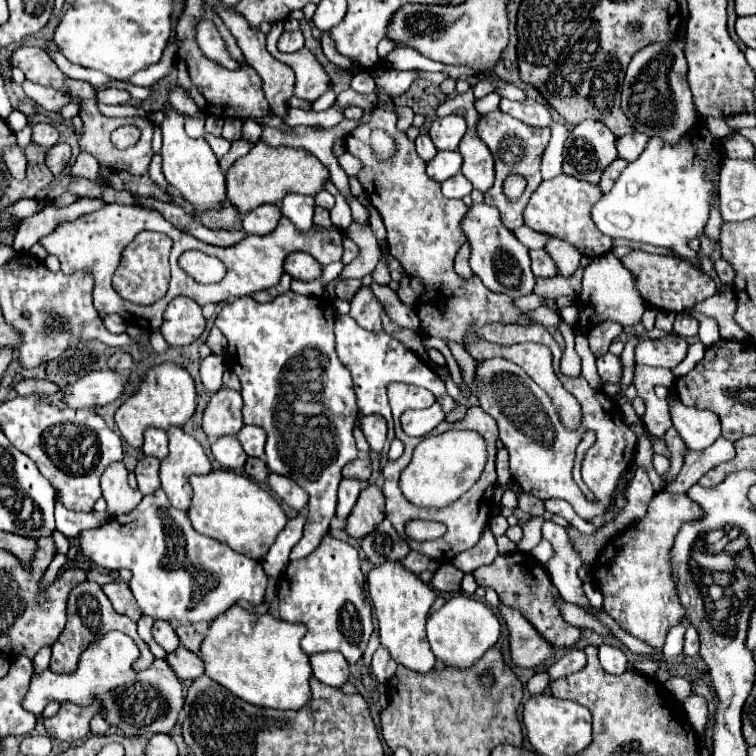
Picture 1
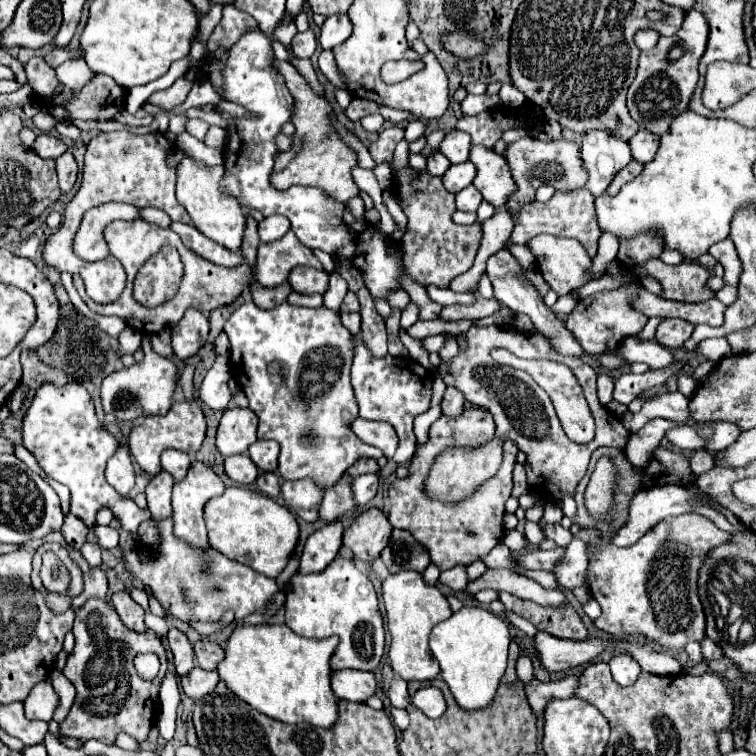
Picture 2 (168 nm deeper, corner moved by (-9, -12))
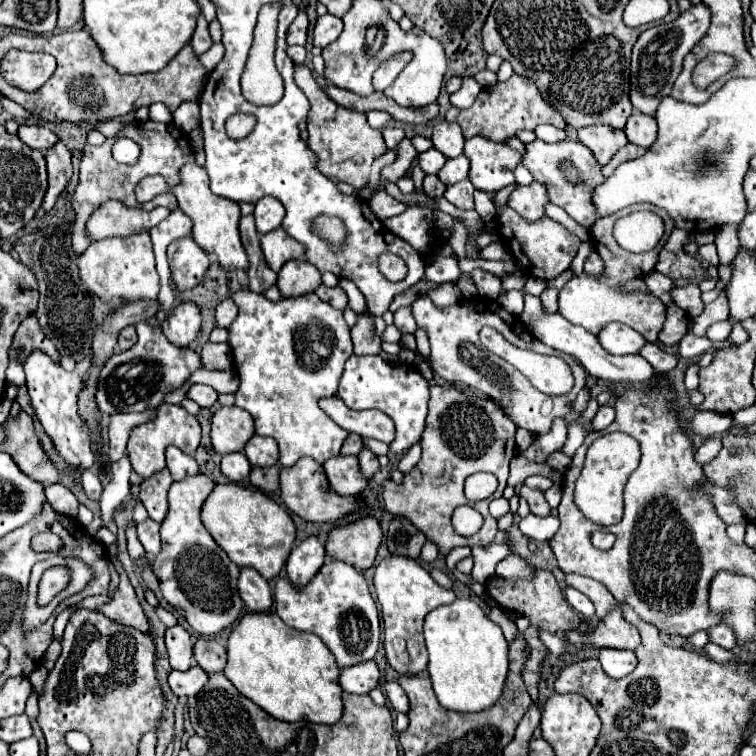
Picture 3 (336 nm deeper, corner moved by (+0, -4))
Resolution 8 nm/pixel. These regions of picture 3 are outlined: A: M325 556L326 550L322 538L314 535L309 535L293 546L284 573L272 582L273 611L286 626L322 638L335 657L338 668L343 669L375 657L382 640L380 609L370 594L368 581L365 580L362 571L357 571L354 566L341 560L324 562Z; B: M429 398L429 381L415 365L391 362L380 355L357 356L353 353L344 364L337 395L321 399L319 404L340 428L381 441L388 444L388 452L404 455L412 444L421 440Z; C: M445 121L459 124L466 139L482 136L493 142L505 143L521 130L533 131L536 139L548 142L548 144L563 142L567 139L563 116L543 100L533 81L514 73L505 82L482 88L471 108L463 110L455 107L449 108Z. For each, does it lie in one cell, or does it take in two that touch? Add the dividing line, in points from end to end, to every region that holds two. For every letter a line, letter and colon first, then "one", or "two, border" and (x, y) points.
A: two, border (324, 562), (306, 584), (296, 584), (283, 573)
B: two, border (336, 396), (355, 410), (366, 408), (380, 409), (394, 425), (394, 436), (389, 444)
C: two, border (563, 129), (556, 127), (552, 123), (546, 123), (539, 124), (533, 131)

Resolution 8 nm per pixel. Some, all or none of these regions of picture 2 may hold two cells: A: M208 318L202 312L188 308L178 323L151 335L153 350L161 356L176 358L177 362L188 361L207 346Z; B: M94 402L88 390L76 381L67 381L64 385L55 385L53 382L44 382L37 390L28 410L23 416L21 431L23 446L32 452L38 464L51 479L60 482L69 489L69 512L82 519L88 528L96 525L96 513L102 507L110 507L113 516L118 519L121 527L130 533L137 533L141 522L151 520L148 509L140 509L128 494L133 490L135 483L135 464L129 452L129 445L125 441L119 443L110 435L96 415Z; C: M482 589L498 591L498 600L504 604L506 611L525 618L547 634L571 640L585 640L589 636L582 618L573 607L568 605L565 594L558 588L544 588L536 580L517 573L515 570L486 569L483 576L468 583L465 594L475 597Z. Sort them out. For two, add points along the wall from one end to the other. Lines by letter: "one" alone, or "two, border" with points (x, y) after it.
A: two, border (171, 327), (170, 346), (175, 357)
B: two, border (119, 443), (105, 465), (104, 475), (105, 479), (120, 494), (127, 496)
C: two, border (499, 593), (505, 590), (517, 597), (545, 606), (567, 605)

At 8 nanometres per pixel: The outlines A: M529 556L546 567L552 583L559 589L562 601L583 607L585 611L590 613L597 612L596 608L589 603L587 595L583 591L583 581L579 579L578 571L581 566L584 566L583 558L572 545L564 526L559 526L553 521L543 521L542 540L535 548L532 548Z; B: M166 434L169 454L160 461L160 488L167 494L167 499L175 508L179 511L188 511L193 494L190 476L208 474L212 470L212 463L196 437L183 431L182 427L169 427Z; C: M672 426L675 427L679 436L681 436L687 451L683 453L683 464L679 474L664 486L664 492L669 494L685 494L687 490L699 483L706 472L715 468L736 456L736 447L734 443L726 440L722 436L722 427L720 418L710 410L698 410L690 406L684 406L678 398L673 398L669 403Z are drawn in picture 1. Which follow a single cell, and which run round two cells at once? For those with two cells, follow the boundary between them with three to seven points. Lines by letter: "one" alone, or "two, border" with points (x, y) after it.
A: two, border (542, 539), (544, 538), (551, 545), (553, 551), (545, 565)
B: one
C: two, border (721, 435), (700, 450), (687, 451)

